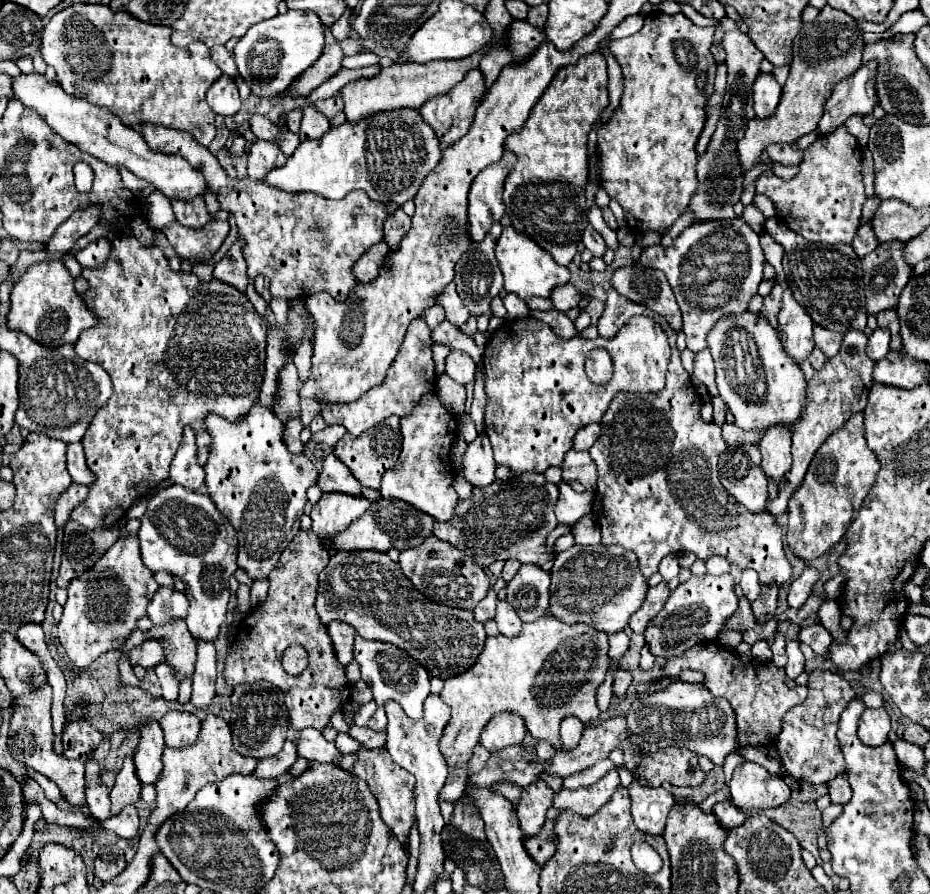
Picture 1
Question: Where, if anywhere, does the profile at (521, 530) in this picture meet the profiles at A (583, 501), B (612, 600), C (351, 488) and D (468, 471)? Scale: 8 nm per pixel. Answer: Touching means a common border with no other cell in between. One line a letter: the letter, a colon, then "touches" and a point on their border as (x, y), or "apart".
A: touches (555, 505)
B: touches (553, 564)
C: apart
D: touches (486, 485)

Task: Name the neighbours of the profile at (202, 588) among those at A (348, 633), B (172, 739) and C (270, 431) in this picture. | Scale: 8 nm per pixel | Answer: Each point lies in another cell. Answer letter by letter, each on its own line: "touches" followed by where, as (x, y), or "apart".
A: apart
B: apart
C: touches (231, 527)

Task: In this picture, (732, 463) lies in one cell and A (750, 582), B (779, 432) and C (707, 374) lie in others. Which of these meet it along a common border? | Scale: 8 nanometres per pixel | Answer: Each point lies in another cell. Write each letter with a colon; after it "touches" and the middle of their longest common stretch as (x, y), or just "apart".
A: apart
B: touches (760, 461)
C: apart

